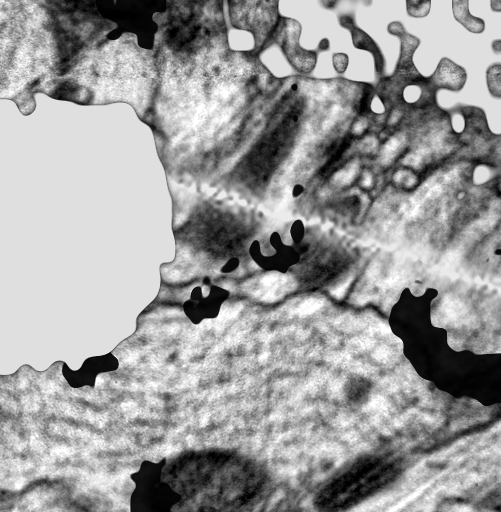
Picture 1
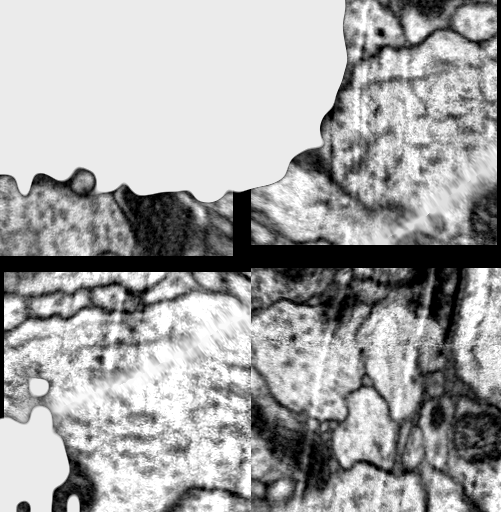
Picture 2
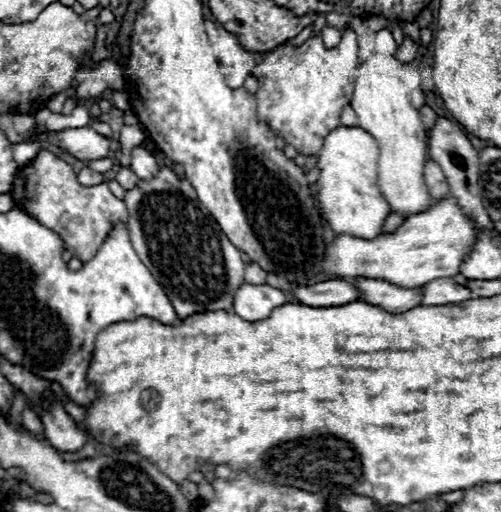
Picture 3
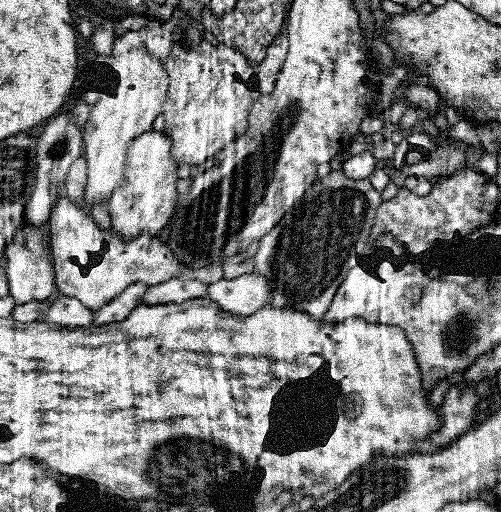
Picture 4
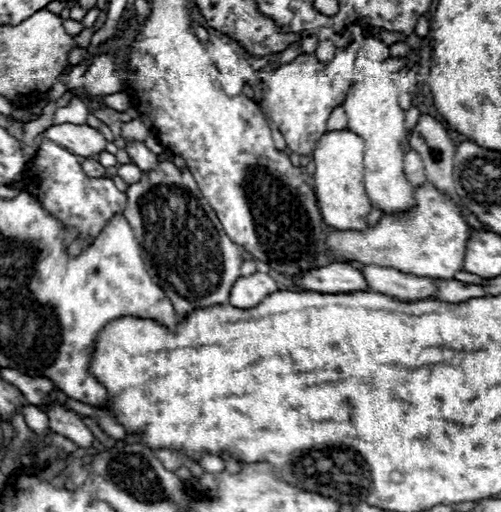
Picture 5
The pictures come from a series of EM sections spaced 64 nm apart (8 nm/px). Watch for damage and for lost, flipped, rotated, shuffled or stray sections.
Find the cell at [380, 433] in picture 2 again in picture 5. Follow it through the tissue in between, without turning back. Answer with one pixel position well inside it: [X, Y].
[338, 155]

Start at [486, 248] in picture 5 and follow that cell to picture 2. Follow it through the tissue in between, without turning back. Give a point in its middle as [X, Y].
[447, 509]

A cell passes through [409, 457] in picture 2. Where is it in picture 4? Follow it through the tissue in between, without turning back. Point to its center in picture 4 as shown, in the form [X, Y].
[77, 178]

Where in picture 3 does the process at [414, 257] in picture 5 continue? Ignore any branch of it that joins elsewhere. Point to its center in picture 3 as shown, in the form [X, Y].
[430, 247]

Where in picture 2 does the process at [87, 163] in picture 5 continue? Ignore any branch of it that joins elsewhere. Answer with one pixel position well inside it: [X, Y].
[85, 180]

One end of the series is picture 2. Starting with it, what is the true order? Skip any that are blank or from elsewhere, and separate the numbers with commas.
2, 1, 4, 3, 5

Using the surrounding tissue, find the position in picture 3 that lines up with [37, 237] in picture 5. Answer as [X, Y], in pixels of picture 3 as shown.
[38, 244]

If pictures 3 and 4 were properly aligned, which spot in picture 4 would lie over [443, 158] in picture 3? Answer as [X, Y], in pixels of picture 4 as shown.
[69, 150]

